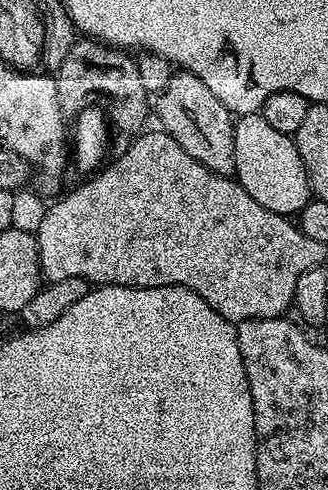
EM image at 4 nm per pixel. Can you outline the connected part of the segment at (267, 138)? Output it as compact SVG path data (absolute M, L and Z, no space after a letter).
M245 113L233 124L235 137L235 169L233 175L238 183L271 213L286 217L296 216L309 204L311 192L307 170L296 148L294 136L279 133L260 113Z

